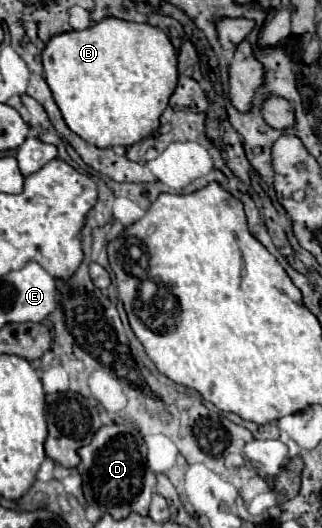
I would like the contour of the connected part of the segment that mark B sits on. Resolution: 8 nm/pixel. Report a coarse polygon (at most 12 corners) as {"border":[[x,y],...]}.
{"border":[[113,16],[53,36],[45,80],[97,148],[159,128],[177,52]]}

